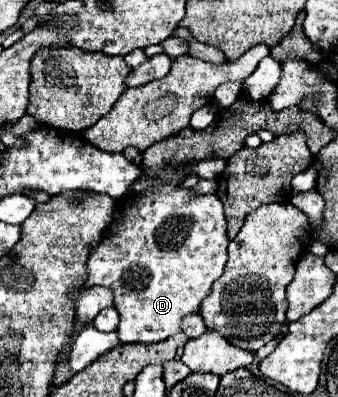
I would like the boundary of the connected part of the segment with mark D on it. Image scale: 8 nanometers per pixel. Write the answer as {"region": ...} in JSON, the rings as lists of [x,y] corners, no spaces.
{"region":[[[162,183],[162,187],[158,185],[150,191],[146,189],[138,195],[118,199],[112,223],[88,255],[86,285],[104,285],[112,289],[114,307],[120,313],[116,333],[122,343],[154,343],[178,333],[182,317],[198,311],[202,299],[210,293],[212,283],[222,275],[226,247],[230,243],[222,201],[216,195],[190,195],[194,195],[194,191],[188,187]]]}

